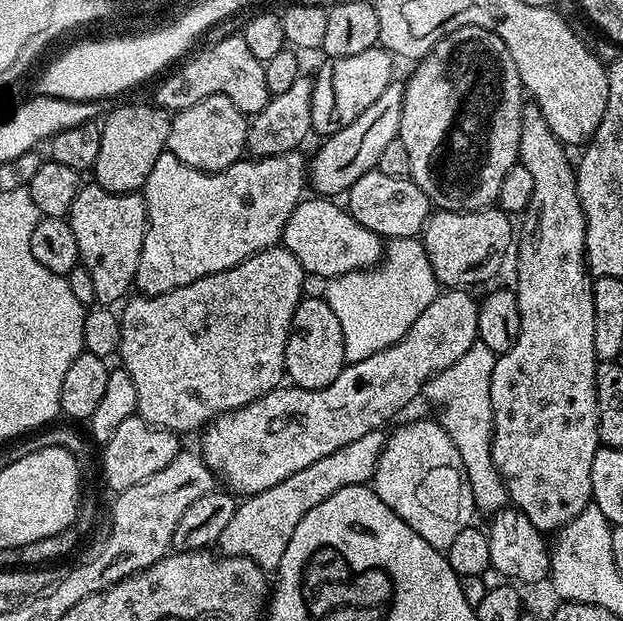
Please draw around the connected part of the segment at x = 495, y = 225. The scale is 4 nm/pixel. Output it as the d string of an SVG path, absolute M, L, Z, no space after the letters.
M498 207L475 213L432 212L421 232L423 250L443 287L472 287L495 277L513 249L512 218Z

